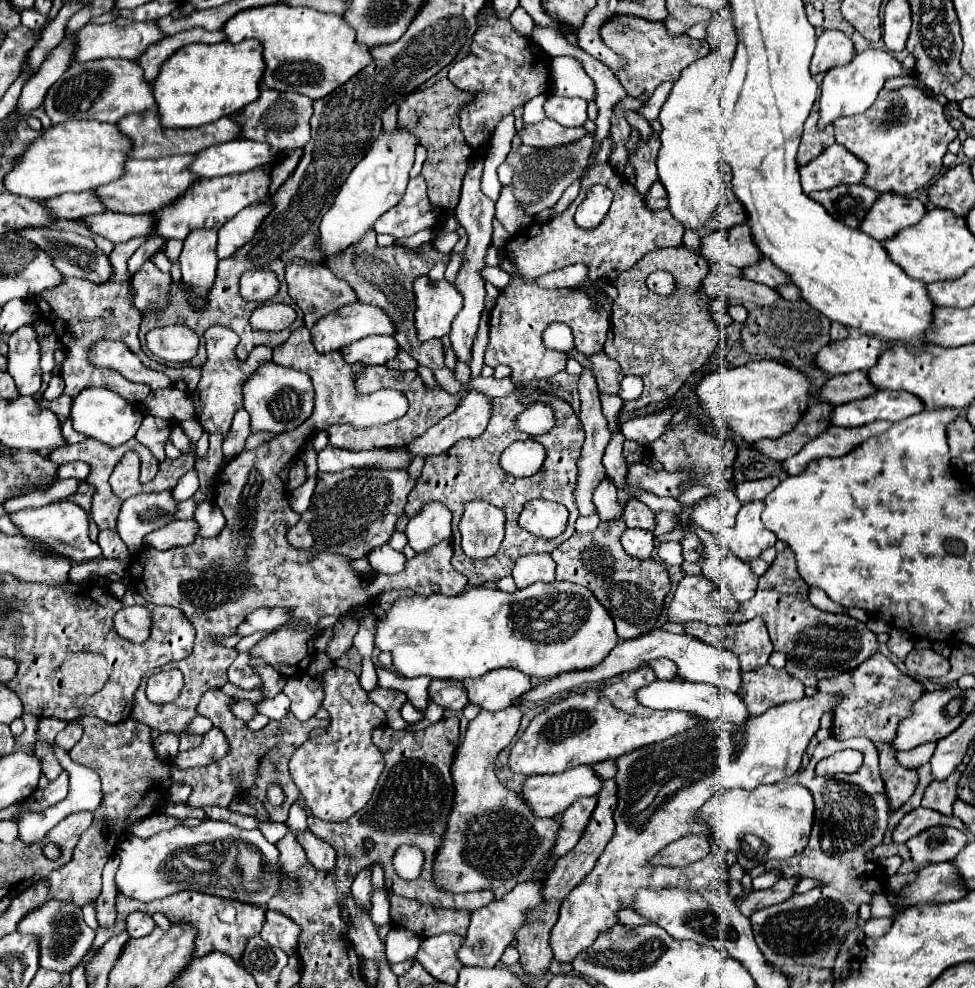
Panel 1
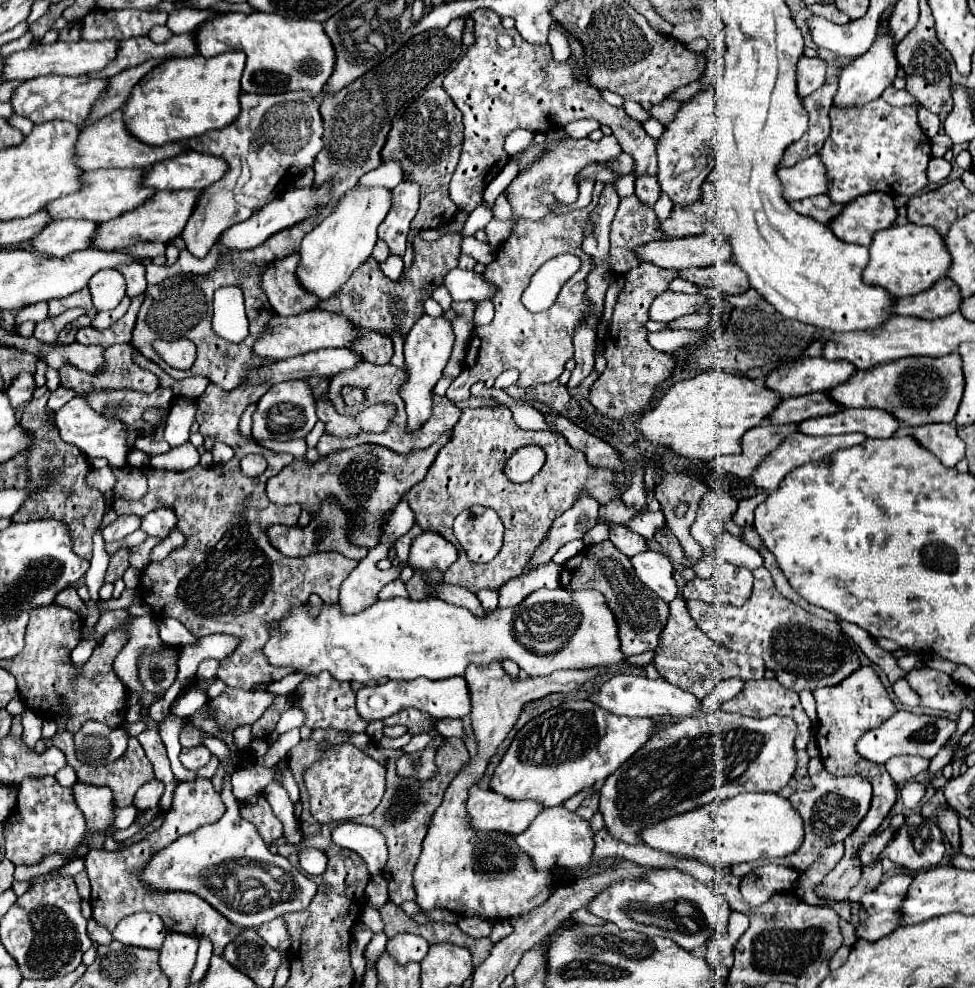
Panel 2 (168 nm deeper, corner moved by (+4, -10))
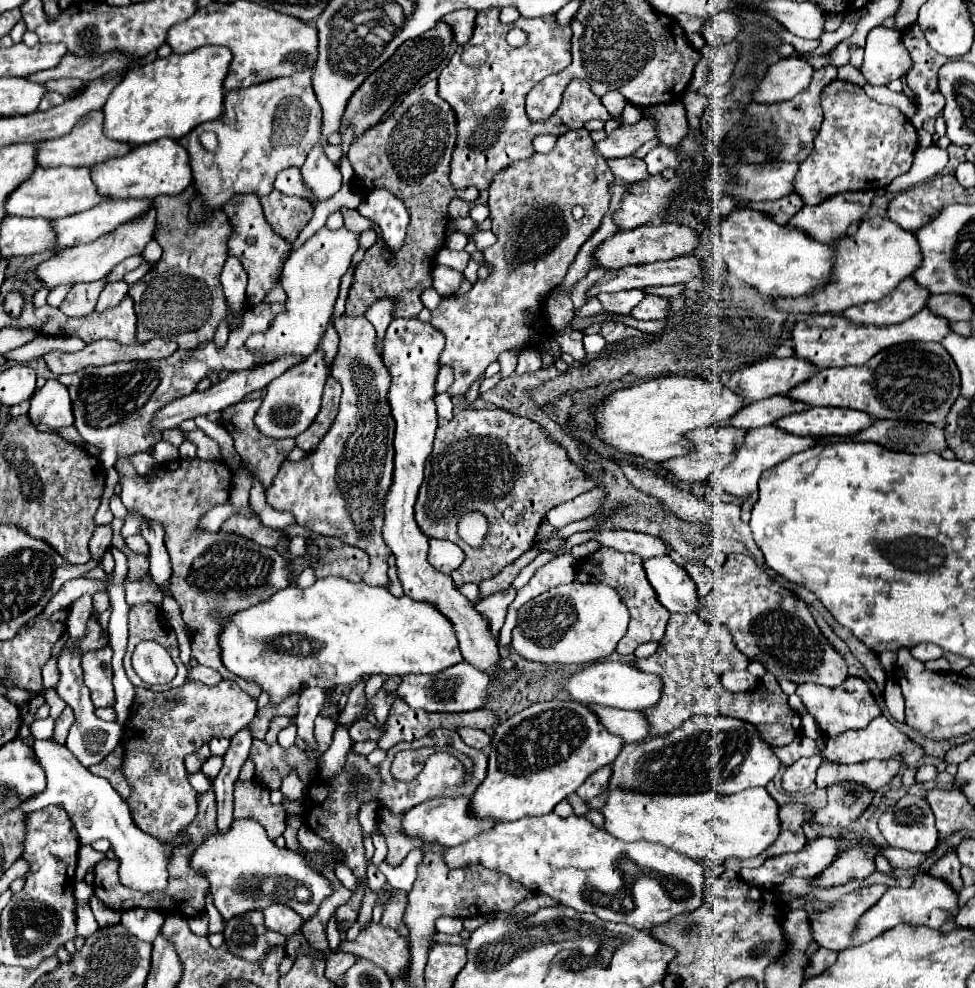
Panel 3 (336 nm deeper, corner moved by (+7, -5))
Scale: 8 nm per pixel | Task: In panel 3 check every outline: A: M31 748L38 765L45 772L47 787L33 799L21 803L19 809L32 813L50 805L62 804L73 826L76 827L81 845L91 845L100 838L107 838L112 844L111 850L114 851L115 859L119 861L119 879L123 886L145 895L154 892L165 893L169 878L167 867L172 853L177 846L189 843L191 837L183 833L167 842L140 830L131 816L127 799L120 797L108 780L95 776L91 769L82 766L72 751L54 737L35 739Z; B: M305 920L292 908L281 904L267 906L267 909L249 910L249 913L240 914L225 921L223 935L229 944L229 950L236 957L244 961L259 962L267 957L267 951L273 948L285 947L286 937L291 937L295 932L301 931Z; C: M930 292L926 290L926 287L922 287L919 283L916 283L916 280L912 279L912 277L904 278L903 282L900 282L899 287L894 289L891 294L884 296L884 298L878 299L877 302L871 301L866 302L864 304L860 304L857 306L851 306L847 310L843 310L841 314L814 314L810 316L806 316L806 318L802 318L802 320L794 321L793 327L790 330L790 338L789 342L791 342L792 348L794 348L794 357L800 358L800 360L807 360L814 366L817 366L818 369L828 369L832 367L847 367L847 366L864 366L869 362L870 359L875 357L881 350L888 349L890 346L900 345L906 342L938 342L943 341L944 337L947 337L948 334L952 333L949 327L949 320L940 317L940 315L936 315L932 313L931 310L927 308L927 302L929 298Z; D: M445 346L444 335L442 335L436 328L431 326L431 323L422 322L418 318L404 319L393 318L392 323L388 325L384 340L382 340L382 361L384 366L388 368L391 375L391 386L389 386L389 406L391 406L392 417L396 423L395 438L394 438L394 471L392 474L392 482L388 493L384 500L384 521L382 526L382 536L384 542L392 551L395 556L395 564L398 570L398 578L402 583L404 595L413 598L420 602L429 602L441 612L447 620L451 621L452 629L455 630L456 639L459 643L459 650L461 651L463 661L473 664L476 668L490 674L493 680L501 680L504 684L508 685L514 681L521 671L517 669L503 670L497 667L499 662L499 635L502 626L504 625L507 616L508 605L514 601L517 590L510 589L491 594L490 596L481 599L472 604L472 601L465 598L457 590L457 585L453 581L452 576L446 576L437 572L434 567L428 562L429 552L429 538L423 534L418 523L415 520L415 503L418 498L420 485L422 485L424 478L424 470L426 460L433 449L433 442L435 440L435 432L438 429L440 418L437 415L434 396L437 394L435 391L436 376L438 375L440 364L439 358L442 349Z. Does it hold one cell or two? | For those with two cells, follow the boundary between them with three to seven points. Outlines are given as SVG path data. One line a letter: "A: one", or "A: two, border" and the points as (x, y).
A: one
B: two, border (263, 911), (264, 924), (269, 929), (281, 933), (285, 937)
C: two, border (926, 308), (924, 307), (900, 323), (881, 326), (856, 324), (840, 314)
D: two, border (474, 605), (473, 608), (487, 622), (488, 631), (497, 641)

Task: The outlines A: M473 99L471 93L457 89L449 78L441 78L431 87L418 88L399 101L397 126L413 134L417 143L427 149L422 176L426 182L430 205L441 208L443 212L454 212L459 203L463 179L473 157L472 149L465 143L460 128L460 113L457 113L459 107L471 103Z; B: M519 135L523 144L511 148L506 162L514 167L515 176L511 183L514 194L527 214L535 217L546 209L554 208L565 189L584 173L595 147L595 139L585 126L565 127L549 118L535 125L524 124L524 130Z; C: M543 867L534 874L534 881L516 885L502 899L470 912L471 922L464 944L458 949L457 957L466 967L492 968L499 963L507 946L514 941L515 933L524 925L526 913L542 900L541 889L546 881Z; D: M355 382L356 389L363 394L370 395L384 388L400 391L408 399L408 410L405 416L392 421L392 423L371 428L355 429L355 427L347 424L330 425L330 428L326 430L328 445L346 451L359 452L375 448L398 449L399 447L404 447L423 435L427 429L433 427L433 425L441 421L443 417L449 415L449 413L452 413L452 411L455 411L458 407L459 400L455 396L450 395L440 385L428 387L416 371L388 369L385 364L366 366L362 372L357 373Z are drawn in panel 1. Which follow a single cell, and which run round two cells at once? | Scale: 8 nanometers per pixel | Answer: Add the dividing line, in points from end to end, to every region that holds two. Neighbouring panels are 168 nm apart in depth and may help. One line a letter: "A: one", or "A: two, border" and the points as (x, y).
A: one
B: two, border (591, 133), (560, 147), (537, 148), (523, 144)
C: one
D: one

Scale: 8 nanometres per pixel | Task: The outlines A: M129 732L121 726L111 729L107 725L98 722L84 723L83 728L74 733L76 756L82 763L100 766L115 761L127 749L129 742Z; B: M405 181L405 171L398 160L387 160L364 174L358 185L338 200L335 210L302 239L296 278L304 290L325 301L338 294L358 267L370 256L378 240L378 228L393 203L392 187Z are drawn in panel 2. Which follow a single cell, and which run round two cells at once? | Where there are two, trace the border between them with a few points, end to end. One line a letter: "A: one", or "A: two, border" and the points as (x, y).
A: one
B: two, border (358, 184), (375, 185), (391, 187)

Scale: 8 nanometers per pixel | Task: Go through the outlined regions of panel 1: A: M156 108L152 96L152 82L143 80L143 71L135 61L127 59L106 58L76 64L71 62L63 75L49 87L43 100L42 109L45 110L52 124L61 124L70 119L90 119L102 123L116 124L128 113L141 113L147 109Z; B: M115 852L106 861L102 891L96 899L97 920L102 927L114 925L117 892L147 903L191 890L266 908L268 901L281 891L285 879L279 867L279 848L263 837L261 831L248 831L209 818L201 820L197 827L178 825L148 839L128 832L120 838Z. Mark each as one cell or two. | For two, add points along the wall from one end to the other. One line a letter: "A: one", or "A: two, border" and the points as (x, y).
A: one
B: two, border (116, 852), (119, 857), (114, 877), (117, 891)

